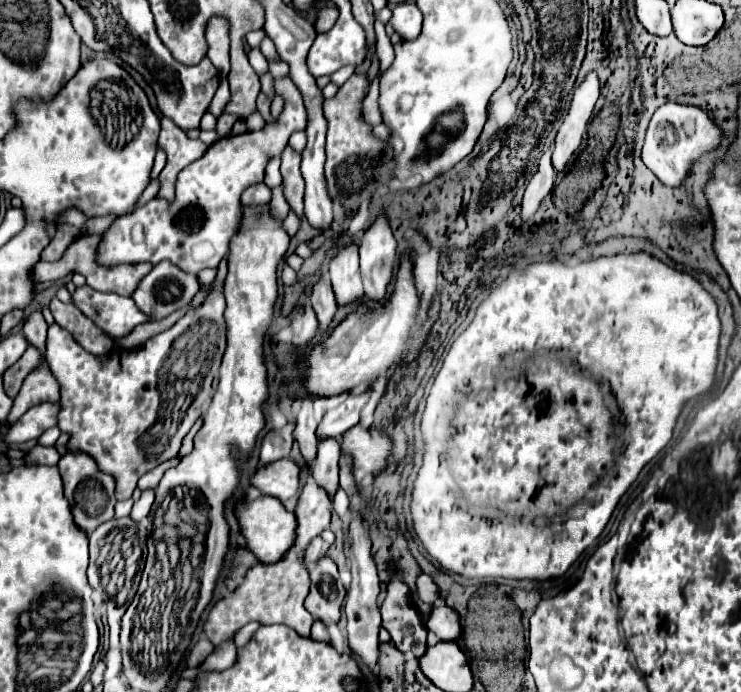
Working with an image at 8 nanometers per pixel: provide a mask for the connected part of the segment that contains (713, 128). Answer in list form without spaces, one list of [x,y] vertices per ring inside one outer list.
[[[667,102],[659,106],[651,116],[641,150],[641,160],[665,186],[679,186],[683,178],[687,178],[691,162],[697,160],[701,154],[717,148],[719,142],[721,130],[701,108]]]

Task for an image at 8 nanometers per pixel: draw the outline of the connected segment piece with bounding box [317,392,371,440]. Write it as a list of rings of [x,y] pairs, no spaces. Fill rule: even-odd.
[[[371,392],[351,394],[339,406],[327,410],[317,428],[317,438],[319,440],[325,440],[325,438],[341,440],[343,432],[353,428],[359,422],[359,412],[367,404],[369,398],[371,398]]]

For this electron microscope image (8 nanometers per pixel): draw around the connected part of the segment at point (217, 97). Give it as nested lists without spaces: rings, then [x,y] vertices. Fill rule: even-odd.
[[[226,77],[220,79],[219,88],[215,92],[211,103],[209,104],[209,112],[213,116],[221,116],[225,104],[229,102],[229,83]]]

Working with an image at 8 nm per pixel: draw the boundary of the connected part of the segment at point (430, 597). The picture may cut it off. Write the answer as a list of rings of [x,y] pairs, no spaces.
[[[419,574],[419,578],[415,580],[415,586],[417,586],[419,598],[433,606],[435,604],[435,596],[437,596],[437,586],[433,584],[433,578],[427,576],[427,574]]]

